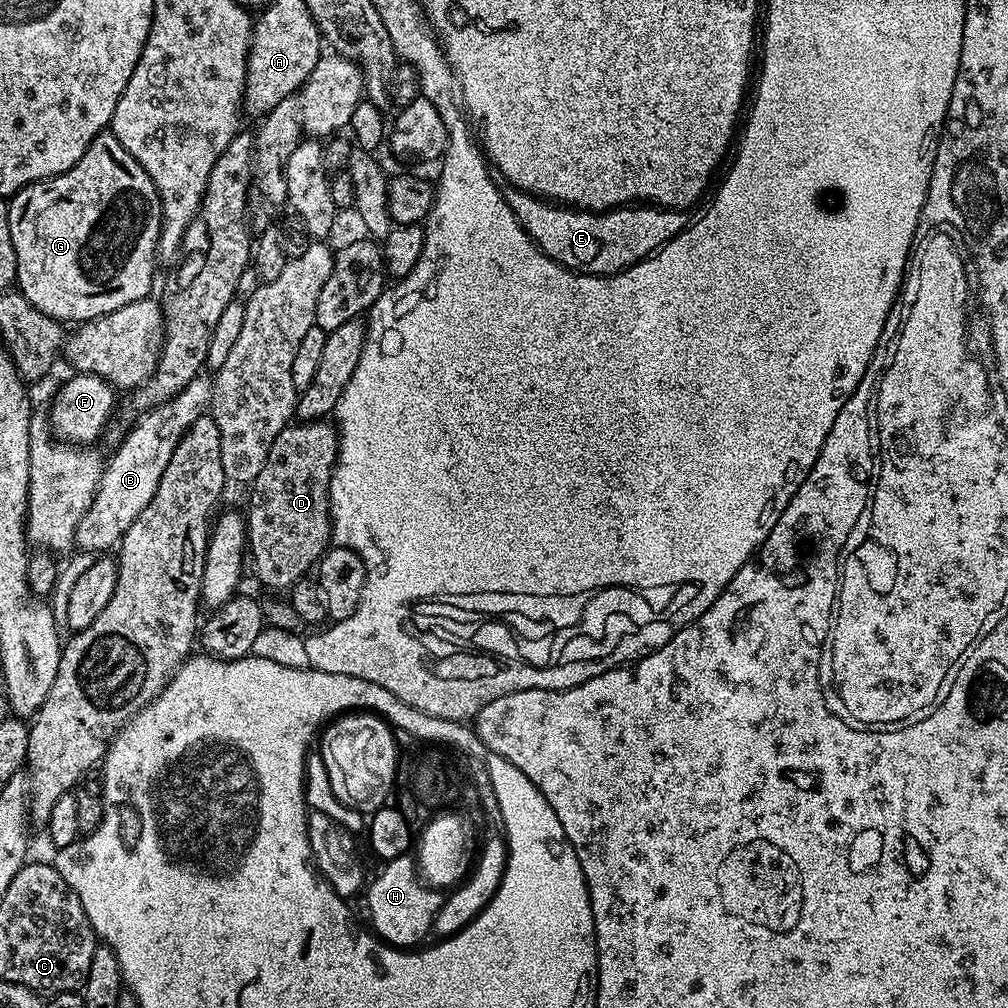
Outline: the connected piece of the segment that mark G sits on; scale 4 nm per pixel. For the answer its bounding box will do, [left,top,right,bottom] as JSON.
[8,130,162,322]

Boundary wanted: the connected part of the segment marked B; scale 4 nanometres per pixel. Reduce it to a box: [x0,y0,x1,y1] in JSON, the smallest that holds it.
[75,380,199,554]

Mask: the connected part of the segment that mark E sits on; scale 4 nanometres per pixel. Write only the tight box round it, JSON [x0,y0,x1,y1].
[492,174,690,276]

